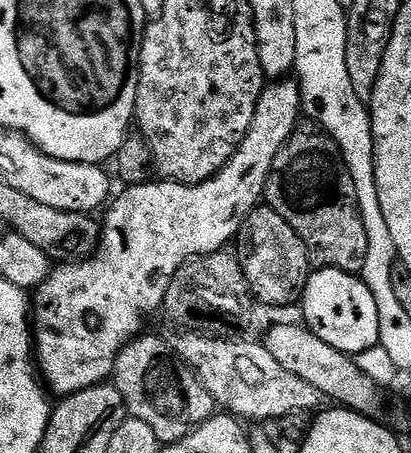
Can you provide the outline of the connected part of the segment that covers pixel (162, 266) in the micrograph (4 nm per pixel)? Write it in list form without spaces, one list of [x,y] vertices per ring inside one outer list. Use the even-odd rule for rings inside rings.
[[[274,79],[263,89],[260,99],[256,103],[256,115],[252,115],[252,127],[248,131],[248,135],[240,143],[238,150],[232,155],[232,159],[227,165],[221,169],[216,176],[209,177],[206,181],[201,181],[199,185],[181,185],[179,181],[168,181],[165,179],[153,179],[144,182],[142,185],[131,185],[123,188],[123,193],[113,198],[109,202],[108,208],[105,210],[106,221],[101,222],[102,226],[102,244],[98,246],[97,254],[93,257],[87,257],[85,261],[72,261],[69,263],[58,263],[51,268],[48,279],[44,279],[44,283],[39,285],[32,297],[32,339],[36,344],[36,359],[40,364],[44,381],[51,390],[52,388],[58,392],[58,395],[75,393],[76,391],[84,391],[93,385],[101,385],[111,380],[114,365],[117,362],[120,351],[135,337],[143,332],[142,316],[146,312],[154,313],[157,309],[163,308],[166,292],[172,283],[172,279],[176,275],[176,271],[180,271],[180,267],[185,261],[189,261],[191,257],[203,257],[209,253],[216,253],[227,248],[226,245],[235,240],[242,232],[242,224],[246,221],[246,217],[257,209],[263,200],[266,192],[266,184],[270,178],[272,171],[272,163],[276,159],[276,155],[280,155],[280,151],[284,147],[284,143],[288,143],[288,139],[298,128],[300,118],[303,116],[302,107],[302,88],[298,86],[297,80],[294,79]]]

